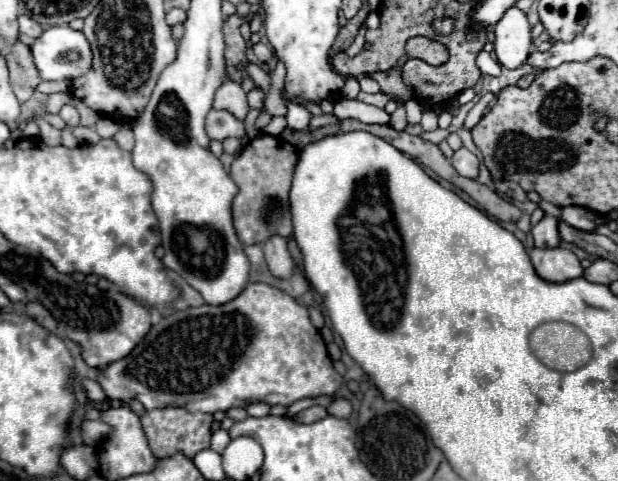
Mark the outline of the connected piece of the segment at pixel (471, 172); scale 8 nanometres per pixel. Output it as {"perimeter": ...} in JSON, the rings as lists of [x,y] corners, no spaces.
{"perimeter":[[[466,148],[456,150],[454,156],[450,158],[450,164],[456,168],[456,172],[460,176],[466,176],[466,178],[476,178],[478,176],[478,158]]]}

